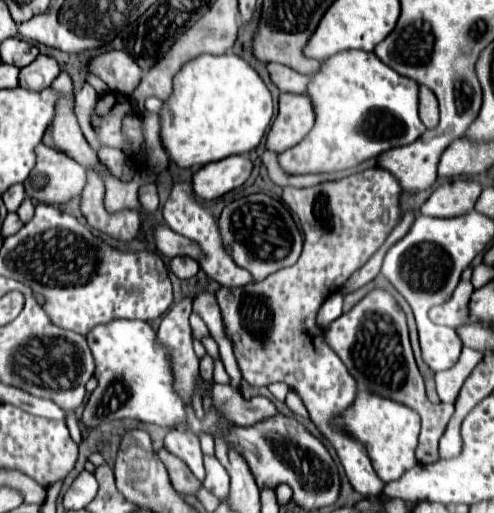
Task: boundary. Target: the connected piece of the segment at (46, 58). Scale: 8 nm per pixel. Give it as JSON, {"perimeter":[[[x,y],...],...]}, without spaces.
{"perimeter":[[[39,55],[31,65],[21,69],[19,85],[31,91],[41,91],[55,81],[59,71],[59,63],[51,55]]]}

